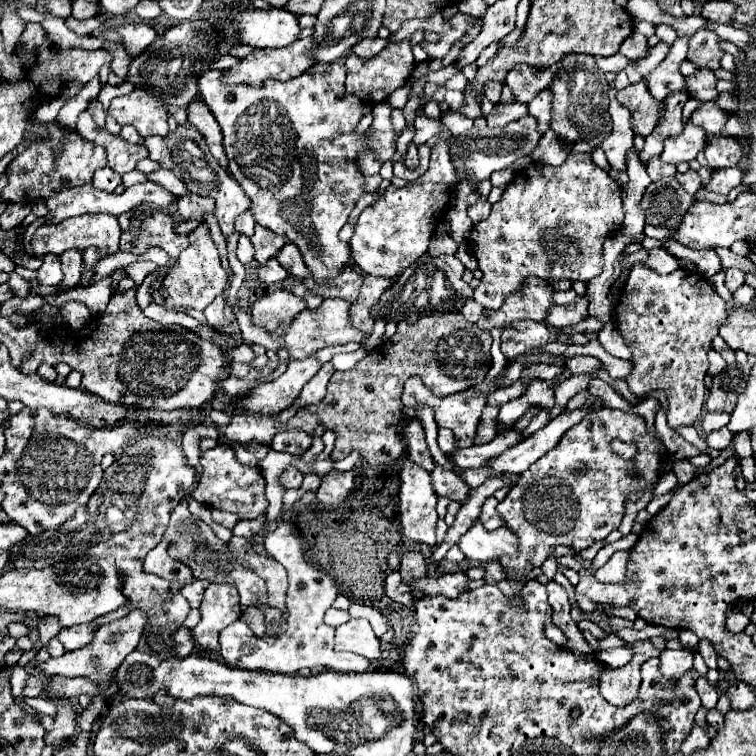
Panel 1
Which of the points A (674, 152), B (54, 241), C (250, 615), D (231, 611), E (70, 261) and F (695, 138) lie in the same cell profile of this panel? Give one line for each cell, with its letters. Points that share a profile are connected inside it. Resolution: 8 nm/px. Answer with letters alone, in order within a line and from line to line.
A F
B
C
D
E

